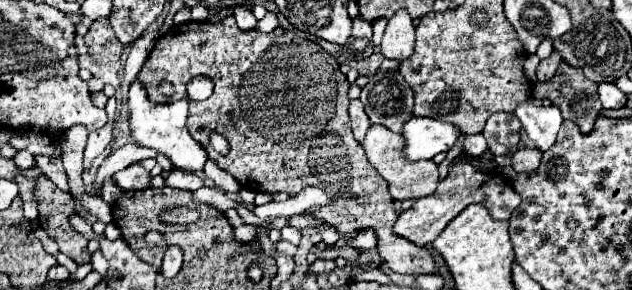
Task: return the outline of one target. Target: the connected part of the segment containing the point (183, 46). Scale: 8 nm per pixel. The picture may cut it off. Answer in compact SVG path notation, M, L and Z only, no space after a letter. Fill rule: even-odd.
M233 16L217 22L195 22L189 20L185 24L173 26L163 36L159 36L155 48L151 50L143 70L139 72L139 80L145 86L149 100L153 102L189 102L189 118L187 128L189 134L207 150L207 156L217 162L219 168L229 172L243 188L253 192L287 192L289 196L297 196L305 186L317 186L325 190L333 202L321 208L309 208L303 216L313 220L323 220L327 226L335 228L341 234L357 234L361 230L373 230L377 236L377 252L381 260L399 274L435 274L435 262L427 248L409 244L409 240L397 236L393 232L393 224L397 212L393 208L393 198L387 190L385 180L377 174L377 170L367 162L361 144L353 138L349 128L349 98L347 88L349 82L345 74L339 70L339 62L325 52L319 44L299 38L291 30L275 28L269 34L261 34L257 30L241 30L237 28ZM207 76L213 80L213 94L203 102L191 102L187 96L187 84L197 78ZM167 80L175 86L175 94L171 98L161 96L155 86L157 82ZM209 132L219 132L229 142L229 154L217 154L209 144ZM359 196L365 198L365 204L359 202Z

